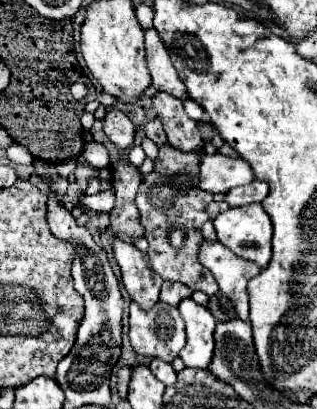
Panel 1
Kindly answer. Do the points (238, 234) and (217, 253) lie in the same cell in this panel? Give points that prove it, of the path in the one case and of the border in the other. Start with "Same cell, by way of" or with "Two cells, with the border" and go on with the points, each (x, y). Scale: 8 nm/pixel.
Two cells, with the border (218, 241), (227, 246), (237, 256), (254, 262), (262, 269)

